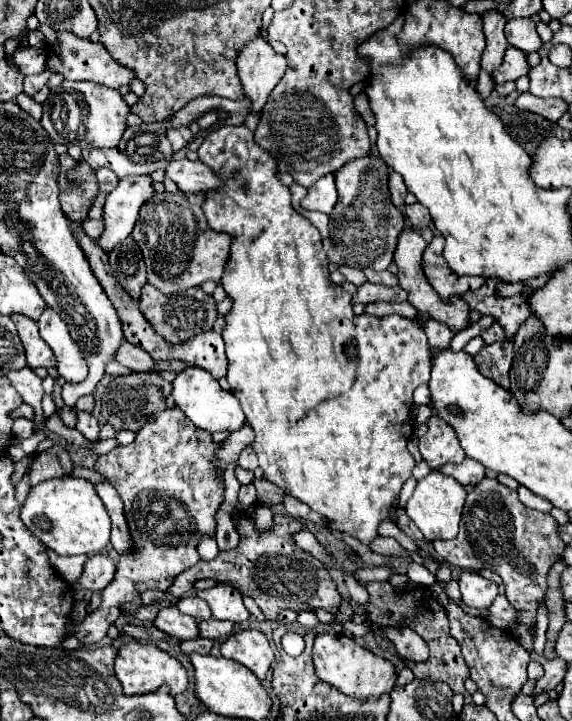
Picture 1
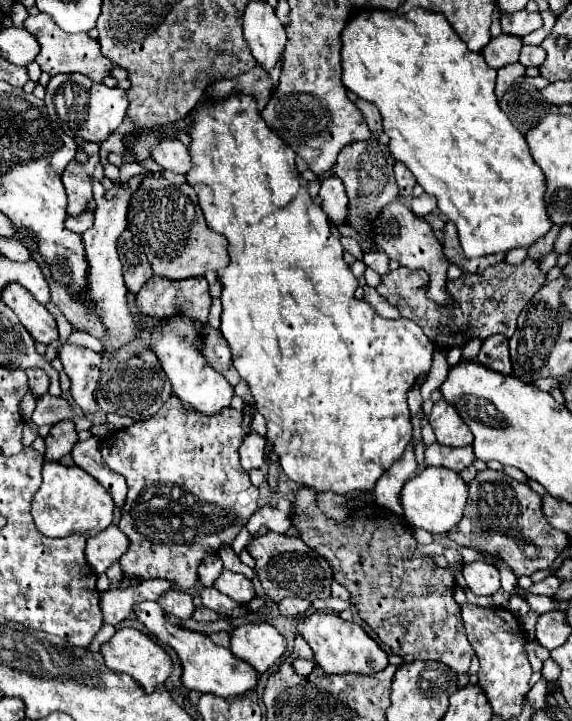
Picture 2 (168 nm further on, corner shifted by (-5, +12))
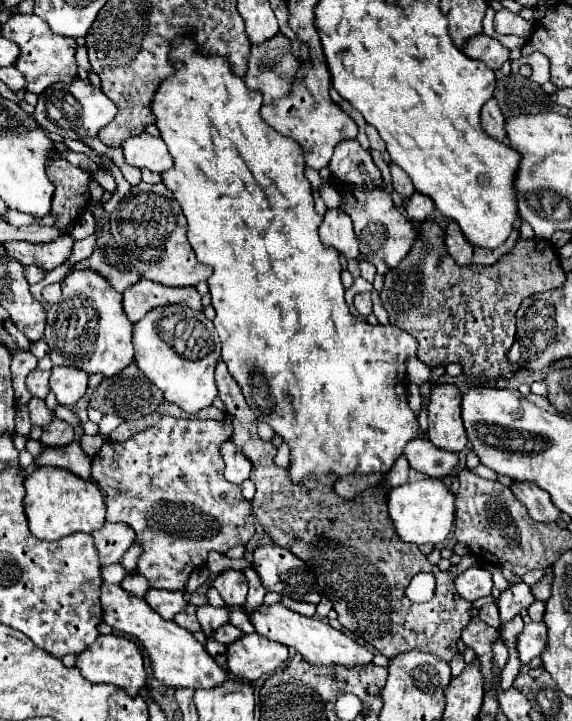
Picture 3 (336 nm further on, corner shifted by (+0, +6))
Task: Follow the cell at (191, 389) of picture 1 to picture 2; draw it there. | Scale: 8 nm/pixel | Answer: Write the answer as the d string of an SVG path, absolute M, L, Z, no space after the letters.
M170 316L170 318L162 320L162 324L154 326L150 350L156 354L166 378L172 384L174 394L180 400L188 402L202 414L216 414L222 408L230 406L234 390L228 384L228 380L220 372L216 372L202 356L204 328L206 328L206 324L198 324L198 320Z

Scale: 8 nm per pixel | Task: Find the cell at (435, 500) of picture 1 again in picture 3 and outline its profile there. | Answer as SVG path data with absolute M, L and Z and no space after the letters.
M423 478L393 488L387 496L387 506L395 524L395 532L403 542L439 544L451 532L455 516L455 494L437 478Z

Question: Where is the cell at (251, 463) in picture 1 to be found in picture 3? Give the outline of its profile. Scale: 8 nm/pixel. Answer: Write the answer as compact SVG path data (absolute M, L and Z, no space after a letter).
M231 440L221 448L221 456L225 460L225 478L231 484L241 484L251 476L253 462Z

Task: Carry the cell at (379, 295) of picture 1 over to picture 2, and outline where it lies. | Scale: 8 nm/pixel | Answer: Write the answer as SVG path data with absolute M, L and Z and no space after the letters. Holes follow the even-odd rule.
M526 258L522 264L500 262L486 268L480 274L464 272L456 280L448 280L448 294L454 298L450 306L440 306L428 298L428 274L424 270L408 270L398 268L382 276L380 286L376 288L392 306L398 306L404 318L414 320L432 344L444 344L444 348L464 346L472 338L486 340L494 334L502 334L510 338L516 330L516 318L520 310L532 300L532 296L544 286L546 274L540 272L538 262ZM534 276L534 280L530 280Z

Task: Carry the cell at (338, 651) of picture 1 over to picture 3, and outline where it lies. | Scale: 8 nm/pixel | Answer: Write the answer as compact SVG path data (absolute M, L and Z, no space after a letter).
M281 604L273 606L261 606L251 616L251 624L259 634L263 634L269 640L281 642L299 654L311 664L311 666L345 666L345 668L357 668L357 666L369 666L373 662L373 654L359 646L353 638L349 638L345 632L335 630L329 626L329 622L323 622L319 618L307 618L301 616Z

